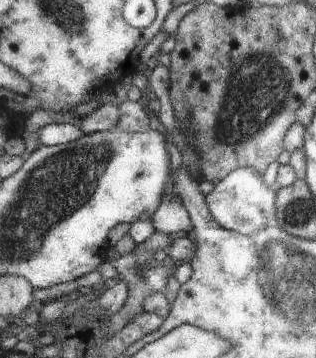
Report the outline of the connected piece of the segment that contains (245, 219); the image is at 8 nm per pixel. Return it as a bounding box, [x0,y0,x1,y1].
[205,167,277,235]

